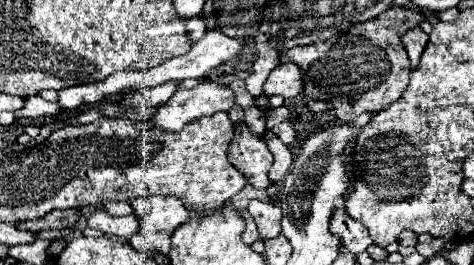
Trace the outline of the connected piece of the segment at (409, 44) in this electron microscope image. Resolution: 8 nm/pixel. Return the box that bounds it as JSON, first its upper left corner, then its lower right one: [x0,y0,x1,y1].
[402,28,428,68]

